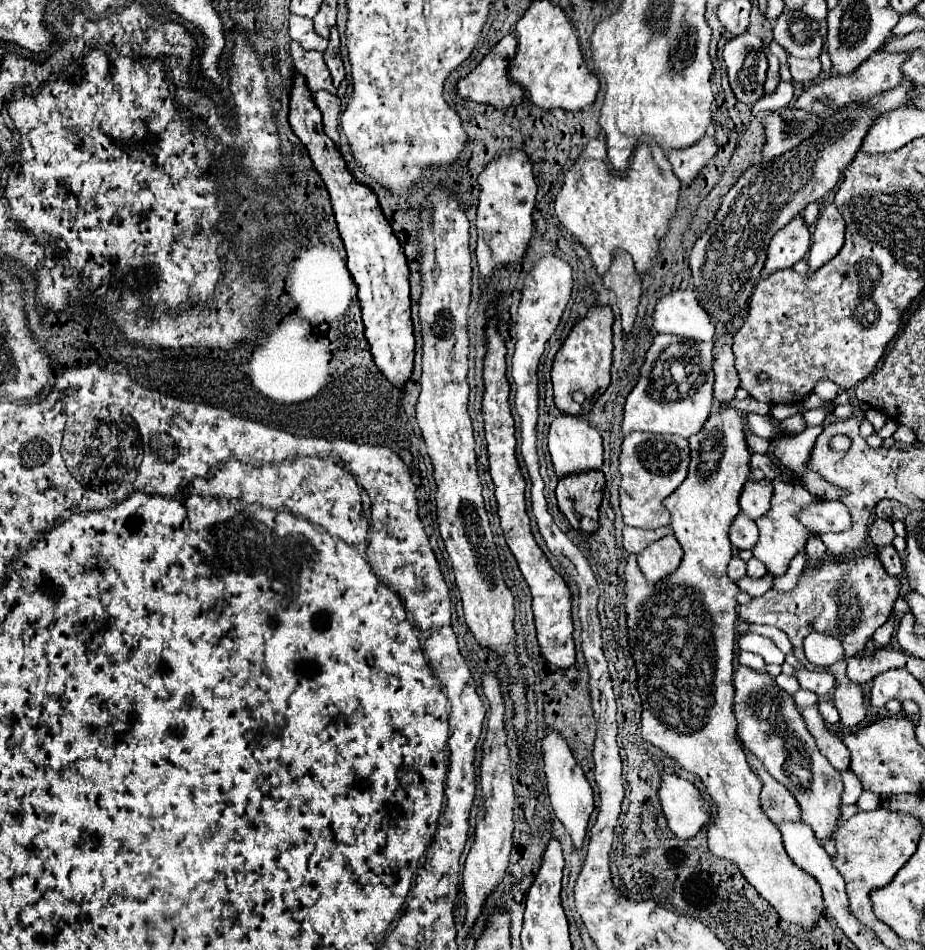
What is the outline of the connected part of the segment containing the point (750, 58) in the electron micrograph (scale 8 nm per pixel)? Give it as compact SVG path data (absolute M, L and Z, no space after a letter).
M743 33L733 37L723 47L729 83L737 101L753 105L763 97L763 83L767 73L767 57L757 35Z

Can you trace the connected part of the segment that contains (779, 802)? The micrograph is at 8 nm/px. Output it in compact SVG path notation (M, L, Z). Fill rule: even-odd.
M753 763L753 769L763 781L761 807L763 807L765 815L775 825L783 823L783 821L799 821L799 805L797 805L795 797L779 781L775 781L761 765Z

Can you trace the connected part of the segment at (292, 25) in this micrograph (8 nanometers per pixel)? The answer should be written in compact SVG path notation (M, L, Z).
M291 15L289 19L289 35L293 41L301 43L305 49L315 49L315 51L325 51L327 49L327 39L319 37L313 29L313 21L307 17Z

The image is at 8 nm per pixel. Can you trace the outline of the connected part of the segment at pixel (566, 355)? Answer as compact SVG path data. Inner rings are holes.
M609 305L601 307L589 307L587 315L573 325L569 337L563 341L561 349L555 355L553 369L551 369L551 379L553 379L553 391L555 391L555 405L563 413L577 413L585 415L591 411L593 403L599 399L599 395L605 393L609 385L609 371L611 371L611 325L615 321L615 315ZM577 389L585 391L585 401L575 403L573 393Z

